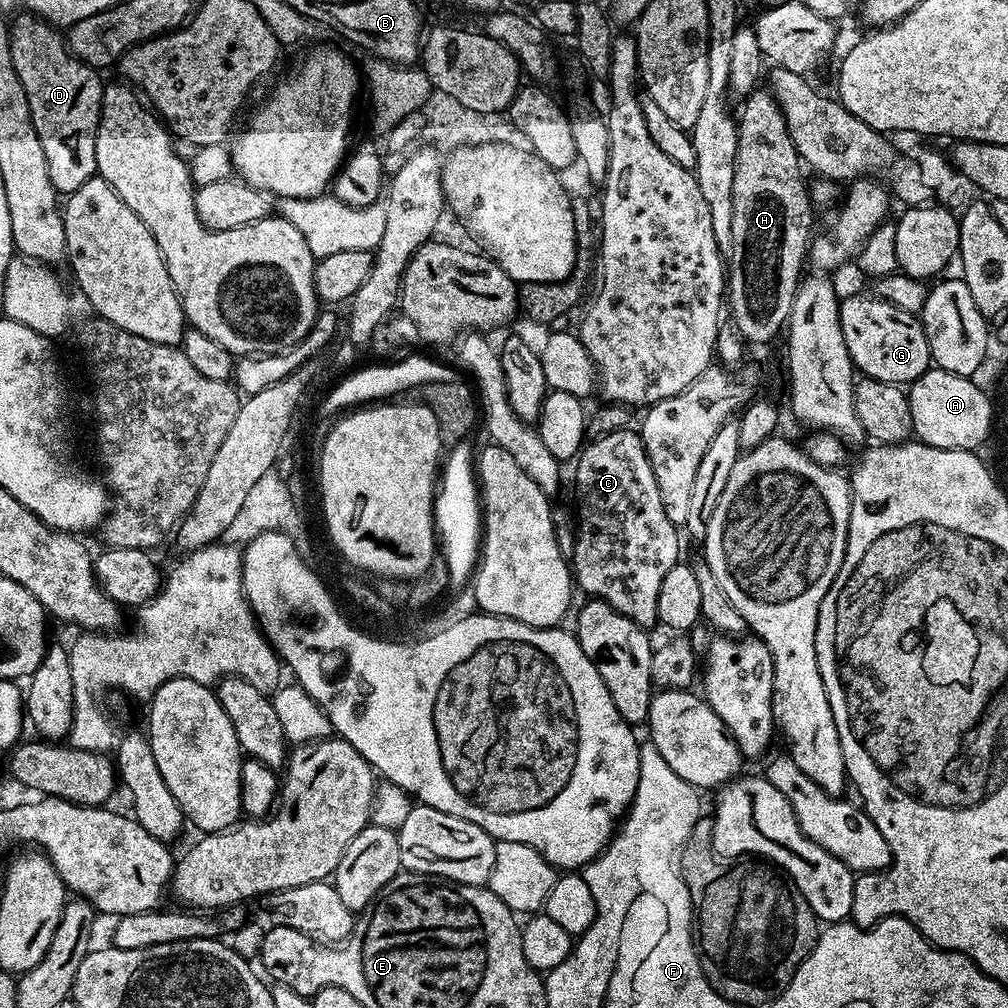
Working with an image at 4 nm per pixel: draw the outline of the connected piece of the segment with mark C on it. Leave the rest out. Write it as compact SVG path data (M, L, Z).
M627 427L614 430L605 436L589 439L580 449L580 455L574 467L576 467L576 508L574 507L574 512L578 517L578 523L575 525L576 545L570 557L570 571L574 577L575 587L579 591L581 588L585 592L583 594L585 597L595 598L614 606L618 614L626 614L626 618L633 620L639 628L652 630L652 627L657 627L658 624L658 590L662 590L662 578L666 578L666 574L670 574L670 570L674 570L674 566L682 560L680 556L681 529L674 522L670 522L670 518L666 518L666 510L662 510L662 494L658 494L658 482L654 478L654 470L650 466L650 458L646 454L639 431Z

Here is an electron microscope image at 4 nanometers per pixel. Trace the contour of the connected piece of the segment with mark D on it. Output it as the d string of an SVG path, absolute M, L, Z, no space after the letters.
M24 10L13 15L10 20L10 58L14 58L14 70L18 70L18 79L26 89L26 102L30 102L30 118L42 142L42 154L46 154L46 170L50 170L50 182L57 193L67 194L78 190L82 182L97 175L96 170L96 127L100 121L100 107L105 81L100 80L101 73L83 64L68 47L65 37L60 36L55 27L39 16Z

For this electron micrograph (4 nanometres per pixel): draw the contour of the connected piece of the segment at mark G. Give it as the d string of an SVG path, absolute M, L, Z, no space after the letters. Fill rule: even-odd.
M875 295L844 296L840 302L840 325L846 350L853 365L865 377L878 382L911 386L933 367L930 346L919 319Z

